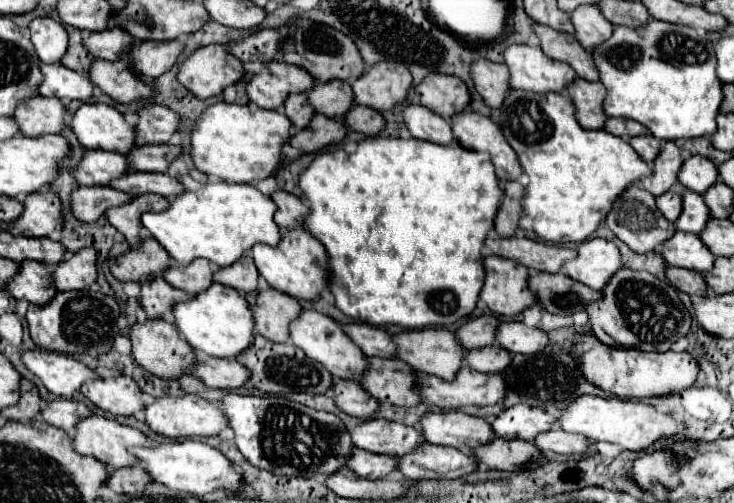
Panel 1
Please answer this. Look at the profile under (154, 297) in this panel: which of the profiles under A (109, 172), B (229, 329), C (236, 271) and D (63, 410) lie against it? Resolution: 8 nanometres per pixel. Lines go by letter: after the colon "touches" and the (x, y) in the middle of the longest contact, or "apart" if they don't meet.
A: apart
B: touches (181, 301)
C: apart
D: apart

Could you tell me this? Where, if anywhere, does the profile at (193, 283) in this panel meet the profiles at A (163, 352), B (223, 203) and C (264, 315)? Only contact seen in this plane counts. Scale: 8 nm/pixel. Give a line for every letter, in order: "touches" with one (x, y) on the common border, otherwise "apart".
A: apart
B: touches (194, 260)
C: apart

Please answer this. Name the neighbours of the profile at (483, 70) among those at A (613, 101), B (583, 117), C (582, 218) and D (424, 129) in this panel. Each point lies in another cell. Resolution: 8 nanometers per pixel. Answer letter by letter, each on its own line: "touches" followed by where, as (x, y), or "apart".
A: apart
B: apart
C: touches (505, 99)
D: apart

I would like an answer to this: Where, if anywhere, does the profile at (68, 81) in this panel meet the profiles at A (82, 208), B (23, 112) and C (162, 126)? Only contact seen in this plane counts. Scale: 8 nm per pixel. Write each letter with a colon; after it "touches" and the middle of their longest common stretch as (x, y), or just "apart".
A: apart
B: touches (53, 96)
C: apart

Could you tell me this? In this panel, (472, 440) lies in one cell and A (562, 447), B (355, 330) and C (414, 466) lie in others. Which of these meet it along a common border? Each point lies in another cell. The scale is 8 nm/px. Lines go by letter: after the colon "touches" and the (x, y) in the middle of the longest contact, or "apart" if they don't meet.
A: apart
B: apart
C: touches (449, 446)

